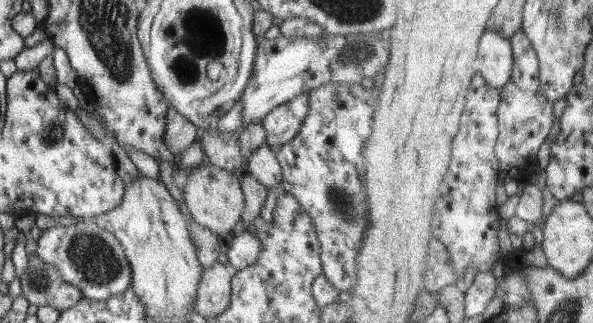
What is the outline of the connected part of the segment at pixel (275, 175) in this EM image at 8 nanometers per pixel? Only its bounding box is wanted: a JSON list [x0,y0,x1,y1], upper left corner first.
[248,141,282,190]

